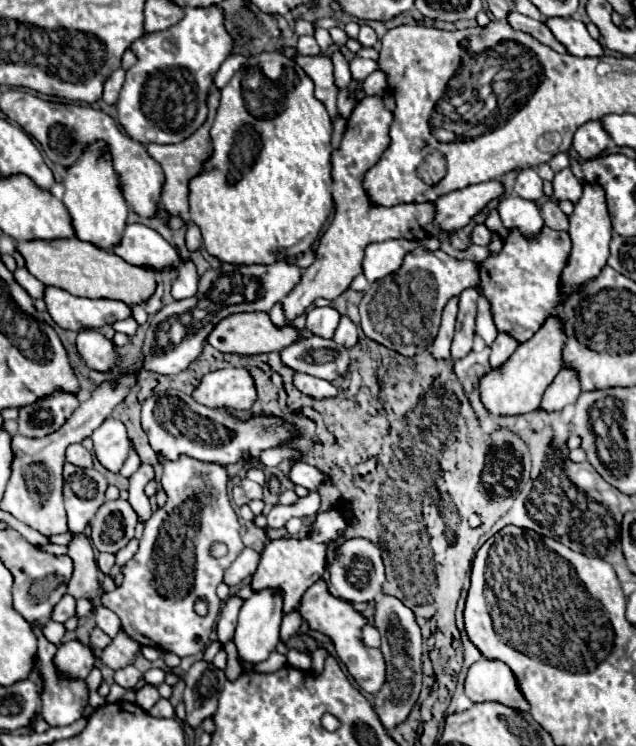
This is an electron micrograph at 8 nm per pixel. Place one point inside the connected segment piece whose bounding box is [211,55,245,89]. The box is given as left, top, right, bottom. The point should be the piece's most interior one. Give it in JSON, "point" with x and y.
{"point":[233,63]}

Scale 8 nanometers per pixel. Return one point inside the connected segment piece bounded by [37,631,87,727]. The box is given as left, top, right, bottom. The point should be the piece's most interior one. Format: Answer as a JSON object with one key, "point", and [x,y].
{"point":[62,702]}

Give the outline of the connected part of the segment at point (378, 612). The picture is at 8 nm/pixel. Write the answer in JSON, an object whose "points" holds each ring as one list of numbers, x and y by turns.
{"points":[[381,593,375,601,373,625,381,633,381,653,387,663,387,681,375,695,373,709,377,711,385,729,393,729,407,719,421,691,421,629,417,627,413,611,401,603,401,599]]}

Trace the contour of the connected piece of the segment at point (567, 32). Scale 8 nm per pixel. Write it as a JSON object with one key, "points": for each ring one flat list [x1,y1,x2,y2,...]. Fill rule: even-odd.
{"points":[[543,19,545,25,553,31,553,35,567,47,567,51,575,57,603,57,603,47,599,41,595,41,587,27,581,21,569,19]]}

